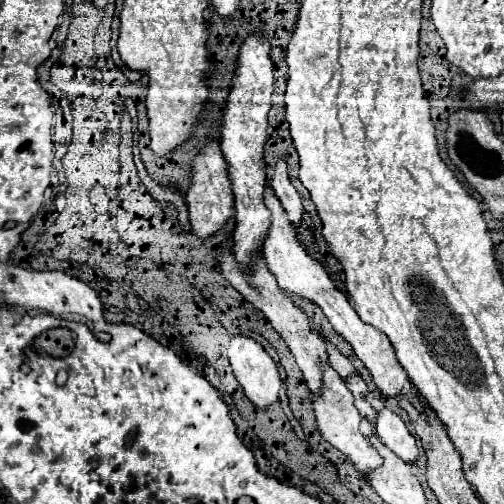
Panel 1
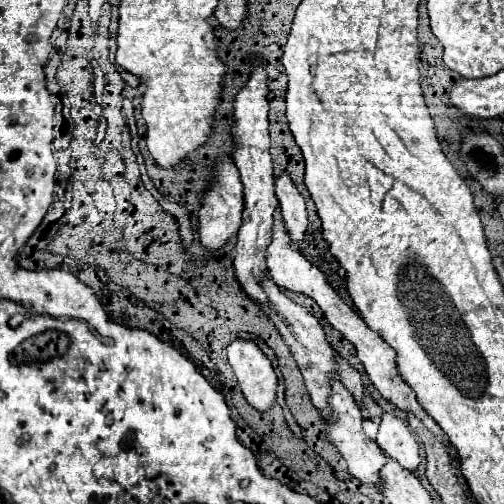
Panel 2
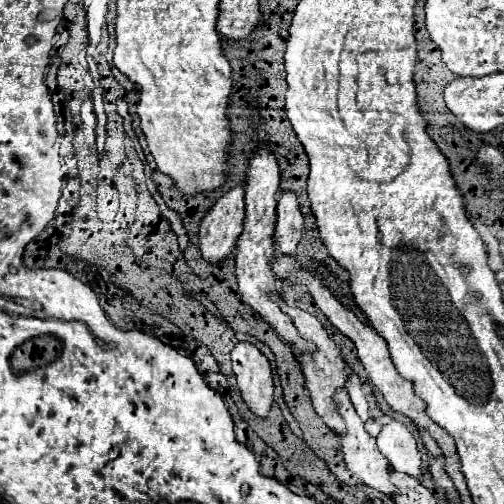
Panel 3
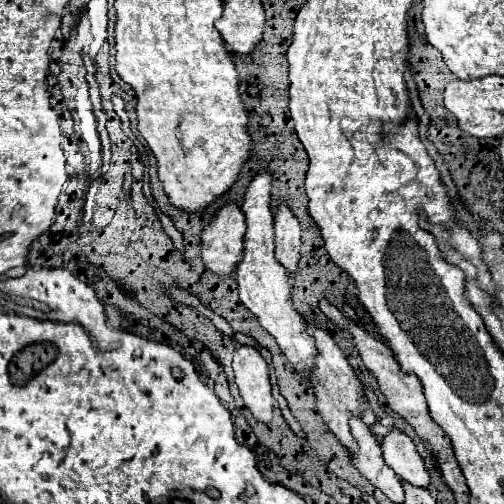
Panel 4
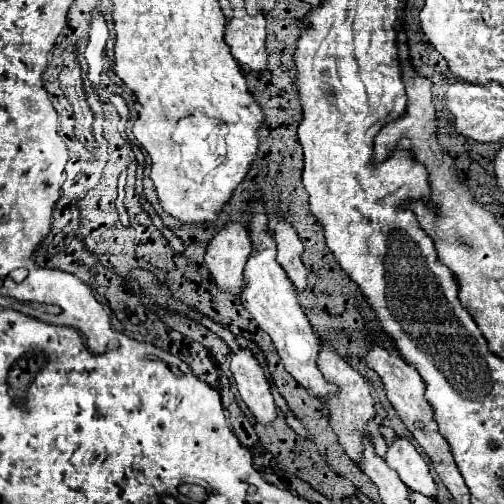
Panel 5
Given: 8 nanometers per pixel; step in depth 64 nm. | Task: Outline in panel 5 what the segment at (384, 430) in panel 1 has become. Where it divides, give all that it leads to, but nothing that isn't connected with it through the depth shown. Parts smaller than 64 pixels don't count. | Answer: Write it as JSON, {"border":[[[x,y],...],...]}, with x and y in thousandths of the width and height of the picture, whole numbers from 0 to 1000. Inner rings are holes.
{"border":[[[786,869],[770,897],[766,897],[766,921],[790,937],[794,952],[825,976],[837,976],[845,984],[865,984],[865,960],[853,944],[845,913],[833,905],[833,897],[806,873]]]}

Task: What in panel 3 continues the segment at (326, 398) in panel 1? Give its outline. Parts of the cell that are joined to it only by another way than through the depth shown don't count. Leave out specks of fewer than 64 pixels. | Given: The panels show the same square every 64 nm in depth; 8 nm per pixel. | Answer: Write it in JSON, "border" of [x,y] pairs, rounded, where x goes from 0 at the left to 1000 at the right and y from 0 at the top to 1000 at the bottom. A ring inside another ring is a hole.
{"border":[[[667,774],[667,810],[671,810],[675,825],[679,825],[683,837],[687,837],[687,853],[683,853],[679,861],[671,861],[671,869],[675,869],[675,889],[679,889],[679,901],[683,901],[683,913],[687,913],[690,933],[694,933],[702,944],[710,944],[726,964],[746,968],[746,972],[754,972],[754,976],[762,976],[762,980],[774,984],[778,976],[786,976],[786,968],[782,968],[782,960],[770,952],[770,913],[762,913],[758,897],[754,897],[750,885],[746,885],[746,873],[742,873],[734,861],[726,861],[722,837],[718,837],[714,825],[706,821],[706,810],[702,810],[702,802],[694,798],[694,786],[690,786],[687,774]]]}

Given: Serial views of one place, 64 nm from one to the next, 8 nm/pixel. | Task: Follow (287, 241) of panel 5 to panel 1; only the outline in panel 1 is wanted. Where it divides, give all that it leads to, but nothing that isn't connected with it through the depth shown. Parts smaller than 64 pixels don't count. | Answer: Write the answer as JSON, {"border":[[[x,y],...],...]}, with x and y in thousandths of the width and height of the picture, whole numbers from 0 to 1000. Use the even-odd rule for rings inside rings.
{"border":[[[552,317],[548,321],[548,337],[544,337],[544,353],[540,353],[540,373],[544,373],[544,385],[552,389],[552,397],[560,401],[575,440],[583,448],[595,444],[599,437],[599,397],[595,397],[595,385],[587,381],[587,373],[579,369],[575,353],[571,353],[571,337],[567,337],[567,321],[563,317]]]}

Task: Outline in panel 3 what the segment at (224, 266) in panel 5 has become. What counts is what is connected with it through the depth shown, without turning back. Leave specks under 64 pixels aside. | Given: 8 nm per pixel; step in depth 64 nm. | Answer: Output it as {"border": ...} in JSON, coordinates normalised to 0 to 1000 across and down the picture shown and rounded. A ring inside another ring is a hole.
{"border":[[[468,361],[448,377],[397,440],[393,488],[413,520],[448,516],[468,488],[484,437],[484,369]]]}

